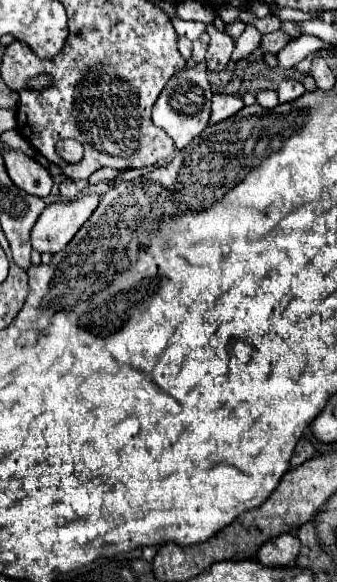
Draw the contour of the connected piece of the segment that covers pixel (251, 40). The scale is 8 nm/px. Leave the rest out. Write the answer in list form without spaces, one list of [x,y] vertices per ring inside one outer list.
[[[248,22],[242,36],[236,40],[236,48],[232,52],[232,62],[238,62],[242,56],[248,56],[250,52],[254,52],[260,44],[260,38],[262,38],[262,34],[258,32],[258,28]]]

